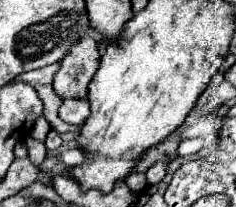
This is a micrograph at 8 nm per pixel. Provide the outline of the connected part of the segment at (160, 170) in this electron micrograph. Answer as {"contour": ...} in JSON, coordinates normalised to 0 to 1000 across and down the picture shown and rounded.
{"contour":[[[661,783],[644,812],[627,812],[627,831],[619,831],[627,889],[669,889],[703,850],[703,802],[712,802],[712,783]]]}

